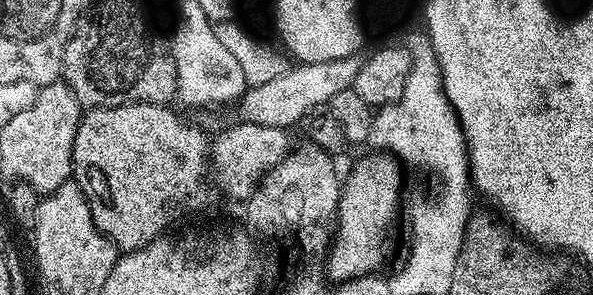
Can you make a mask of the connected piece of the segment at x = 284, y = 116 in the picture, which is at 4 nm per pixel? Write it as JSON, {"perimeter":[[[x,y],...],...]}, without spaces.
{"perimeter":[[[363,54],[331,59],[322,63],[299,63],[292,65],[289,71],[280,71],[264,84],[249,86],[238,100],[238,108],[245,120],[263,127],[283,127],[292,129],[317,109],[323,108],[337,93],[349,90],[353,86],[356,74],[365,61]]]}

